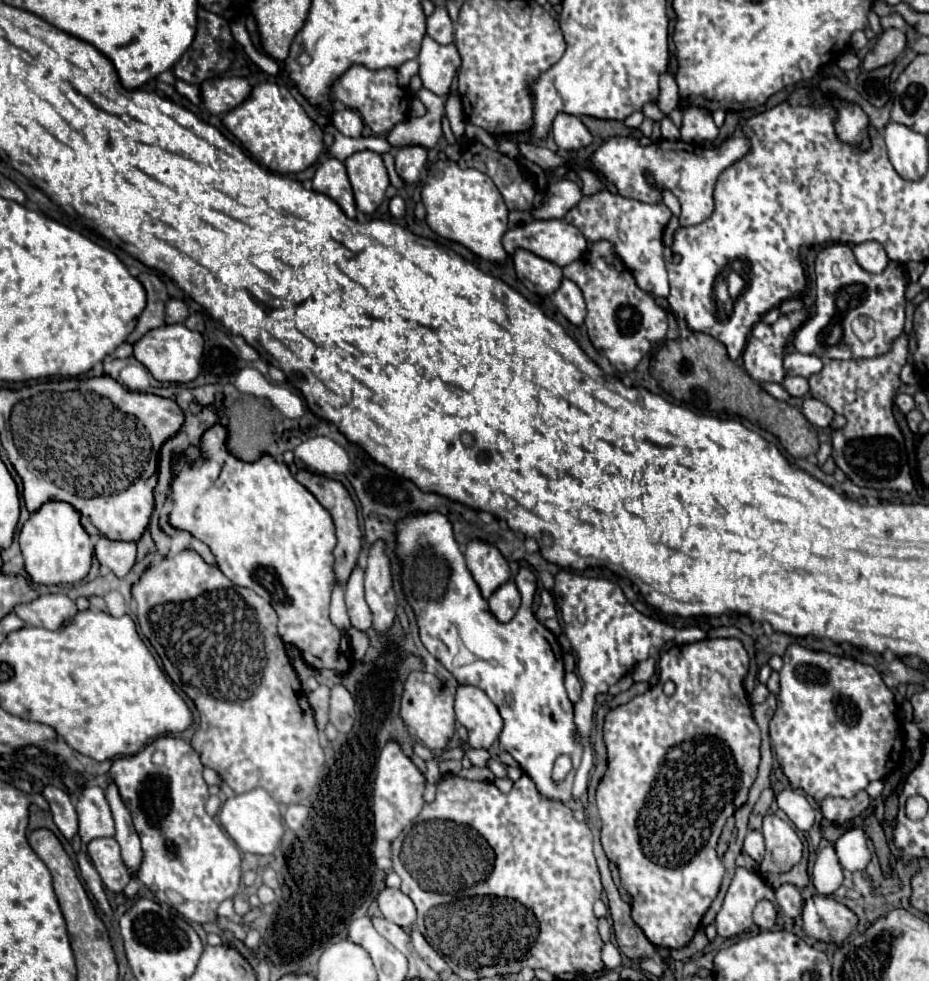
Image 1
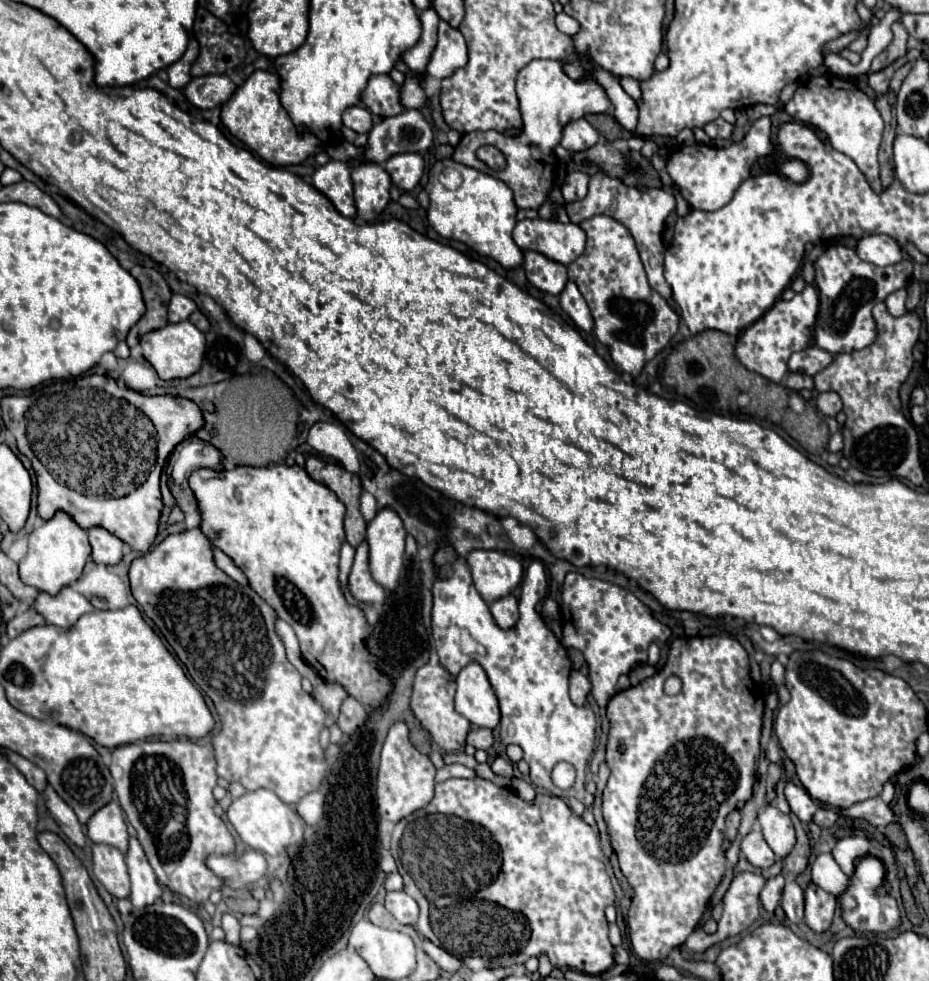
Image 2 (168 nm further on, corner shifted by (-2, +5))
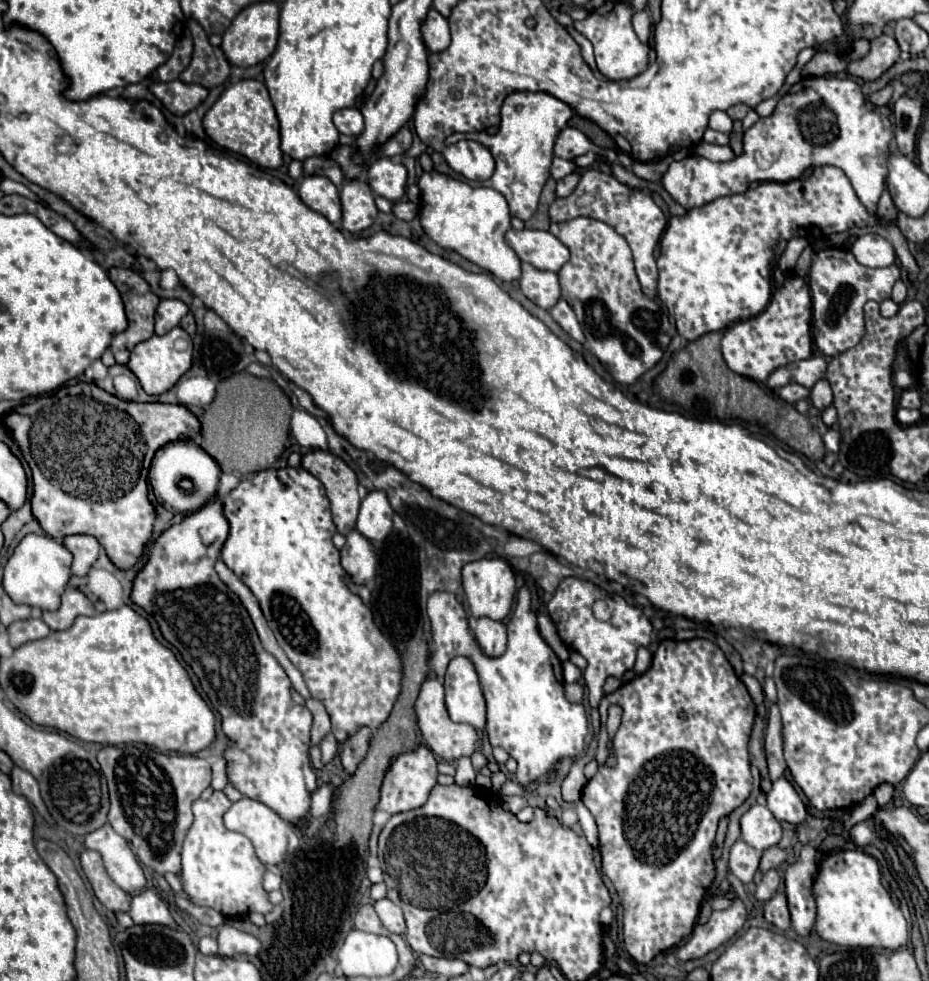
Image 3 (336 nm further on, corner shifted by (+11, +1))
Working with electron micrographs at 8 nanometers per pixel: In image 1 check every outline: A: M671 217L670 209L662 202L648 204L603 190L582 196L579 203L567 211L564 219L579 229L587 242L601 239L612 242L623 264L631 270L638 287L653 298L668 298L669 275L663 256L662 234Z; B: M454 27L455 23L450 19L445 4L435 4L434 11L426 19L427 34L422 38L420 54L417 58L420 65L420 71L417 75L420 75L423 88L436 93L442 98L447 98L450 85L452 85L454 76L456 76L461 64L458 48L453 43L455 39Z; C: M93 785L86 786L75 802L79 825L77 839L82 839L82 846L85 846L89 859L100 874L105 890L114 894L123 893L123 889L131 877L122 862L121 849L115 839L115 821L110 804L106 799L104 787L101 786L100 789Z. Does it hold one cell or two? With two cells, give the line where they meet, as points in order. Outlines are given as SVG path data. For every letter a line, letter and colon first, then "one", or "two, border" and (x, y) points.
A: one
B: two, border (426, 34), (429, 34), (442, 44), (452, 43)
C: two, border (114, 838), (111, 836), (93, 838), (85, 846)

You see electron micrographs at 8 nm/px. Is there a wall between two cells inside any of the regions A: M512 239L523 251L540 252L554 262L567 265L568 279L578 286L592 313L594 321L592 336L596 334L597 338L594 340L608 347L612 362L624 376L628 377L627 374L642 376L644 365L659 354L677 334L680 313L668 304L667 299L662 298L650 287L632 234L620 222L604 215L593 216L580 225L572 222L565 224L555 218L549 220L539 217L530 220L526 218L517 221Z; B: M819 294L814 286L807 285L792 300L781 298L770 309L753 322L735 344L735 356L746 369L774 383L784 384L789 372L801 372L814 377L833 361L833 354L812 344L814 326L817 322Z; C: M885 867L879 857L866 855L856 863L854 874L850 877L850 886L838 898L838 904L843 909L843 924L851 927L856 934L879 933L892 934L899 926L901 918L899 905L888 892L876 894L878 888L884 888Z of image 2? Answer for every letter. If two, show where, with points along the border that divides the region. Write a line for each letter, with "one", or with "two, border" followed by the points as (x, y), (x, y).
A: two, border (580, 225), (579, 227), (585, 234), (583, 251), (566, 264)
B: two, border (811, 344), (795, 351), (788, 358), (787, 369), (789, 371)
C: one

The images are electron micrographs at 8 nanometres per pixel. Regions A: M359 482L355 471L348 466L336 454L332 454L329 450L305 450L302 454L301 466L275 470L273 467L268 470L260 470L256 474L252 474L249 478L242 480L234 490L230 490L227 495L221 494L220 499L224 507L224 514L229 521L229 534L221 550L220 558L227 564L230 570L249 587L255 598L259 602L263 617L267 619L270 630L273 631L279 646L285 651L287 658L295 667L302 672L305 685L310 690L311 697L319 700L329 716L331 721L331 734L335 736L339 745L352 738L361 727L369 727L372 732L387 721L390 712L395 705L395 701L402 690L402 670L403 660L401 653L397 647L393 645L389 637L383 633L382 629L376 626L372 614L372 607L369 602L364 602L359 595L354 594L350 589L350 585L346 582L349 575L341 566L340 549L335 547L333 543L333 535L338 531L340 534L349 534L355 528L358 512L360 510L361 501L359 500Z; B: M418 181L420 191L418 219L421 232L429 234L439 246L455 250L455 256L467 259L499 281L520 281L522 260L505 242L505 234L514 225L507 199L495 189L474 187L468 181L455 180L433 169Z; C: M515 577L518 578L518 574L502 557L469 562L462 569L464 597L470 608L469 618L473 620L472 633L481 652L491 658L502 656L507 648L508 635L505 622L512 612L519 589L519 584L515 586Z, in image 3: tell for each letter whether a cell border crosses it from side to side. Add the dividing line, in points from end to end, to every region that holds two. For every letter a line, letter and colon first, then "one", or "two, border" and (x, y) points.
A: two, border (300, 467), (302, 466), (312, 473), (324, 487), (329, 502), (331, 519), (337, 530)
B: one
C: two, border (473, 620), (478, 617), (488, 617), (504, 622)

